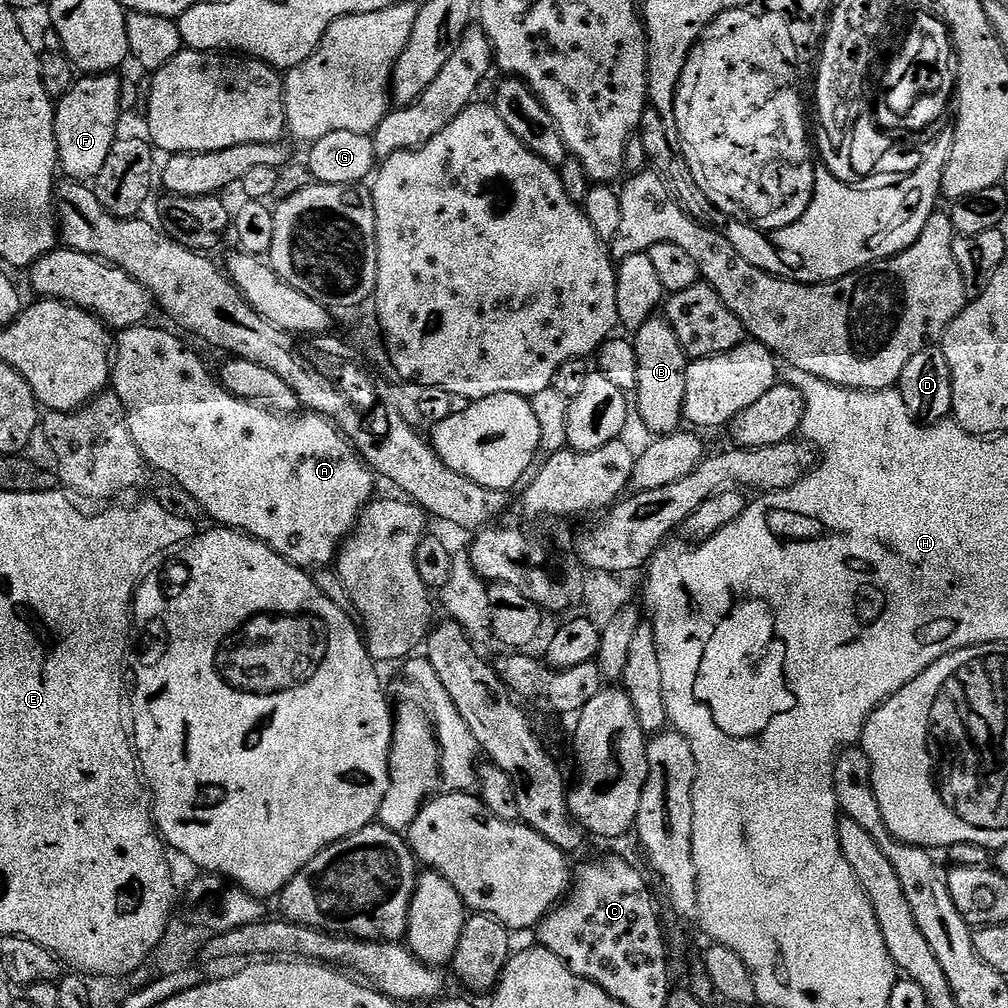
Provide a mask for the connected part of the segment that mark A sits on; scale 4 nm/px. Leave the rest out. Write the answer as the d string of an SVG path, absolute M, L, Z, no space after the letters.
M148 327L126 328L115 337L114 363L110 381L111 391L115 392L124 407L124 417L128 419L128 429L132 440L138 446L147 467L157 468L158 471L165 472L170 479L177 480L204 507L205 514L217 525L234 528L238 532L244 532L256 540L261 540L263 544L273 548L279 556L286 558L298 568L315 570L331 565L337 559L344 541L353 535L360 513L372 503L377 495L377 477L372 469L360 459L356 449L348 441L348 437L336 427L334 421L327 420L326 417L319 416L316 412L304 410L299 414L281 414L262 404L253 404L251 400L240 400L232 392L227 392L213 373L212 376L208 373L208 368L200 361L199 354L191 352L175 336L177 335L175 331L172 333L164 328Z

